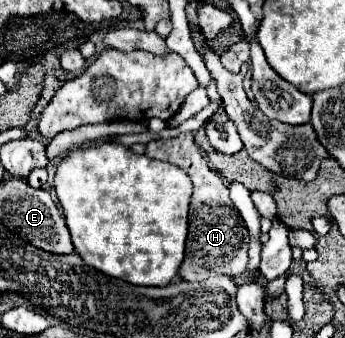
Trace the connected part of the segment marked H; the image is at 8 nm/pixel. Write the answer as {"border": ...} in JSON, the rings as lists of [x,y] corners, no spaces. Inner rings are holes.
{"border":[[[181,133],[173,139],[155,139],[147,143],[145,155],[149,159],[169,161],[181,167],[193,181],[193,197],[189,209],[189,237],[185,247],[185,261],[179,269],[179,275],[185,281],[205,281],[213,275],[229,275],[241,277],[247,269],[247,243],[249,233],[235,209],[233,201],[229,199],[229,191],[223,179],[209,167],[207,159],[201,155],[199,147],[195,145],[193,133]]]}

